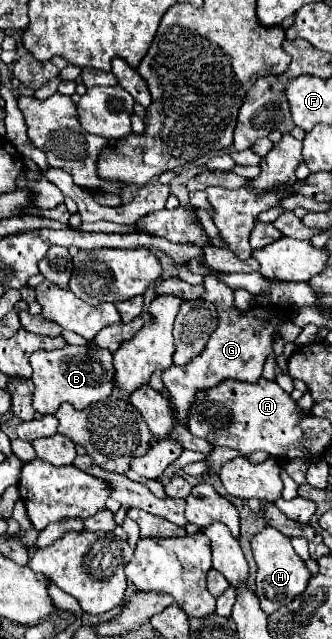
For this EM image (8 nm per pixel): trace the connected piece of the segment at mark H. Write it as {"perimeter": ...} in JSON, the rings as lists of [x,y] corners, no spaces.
{"perimeter":[[[265,527],[261,533],[257,533],[253,537],[251,549],[255,555],[255,563],[257,563],[257,589],[255,589],[255,593],[261,601],[261,609],[267,615],[271,615],[279,607],[289,605],[297,595],[301,595],[307,589],[311,573],[305,567],[305,561],[293,551],[291,539],[273,527]]]}

